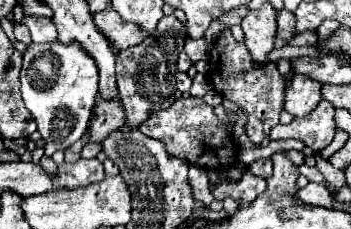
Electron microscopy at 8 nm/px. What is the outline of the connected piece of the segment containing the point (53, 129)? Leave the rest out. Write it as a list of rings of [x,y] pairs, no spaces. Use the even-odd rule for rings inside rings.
[[[30,45],[26,55],[24,55],[24,63],[22,63],[22,71],[20,71],[20,91],[22,91],[22,99],[26,109],[32,113],[38,131],[44,139],[44,153],[48,157],[52,157],[52,153],[60,151],[60,149],[68,149],[72,143],[76,143],[88,129],[90,117],[92,117],[92,107],[94,107],[94,99],[98,95],[98,69],[94,65],[92,57],[86,57],[86,53],[82,53],[82,49],[78,49],[76,45]],[[46,57],[46,59],[54,59],[54,73],[52,73],[52,81],[48,83],[48,77],[44,77],[40,73],[40,69],[36,67],[36,63]]]

